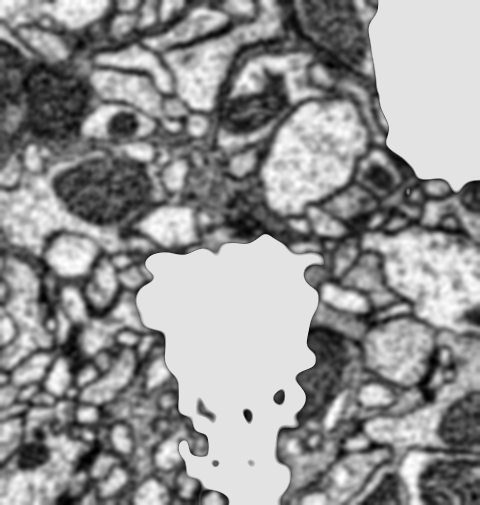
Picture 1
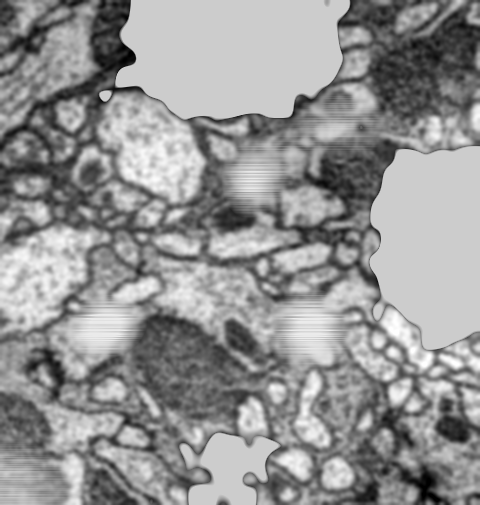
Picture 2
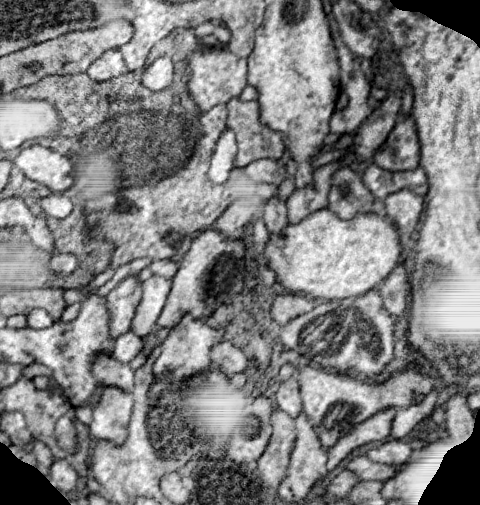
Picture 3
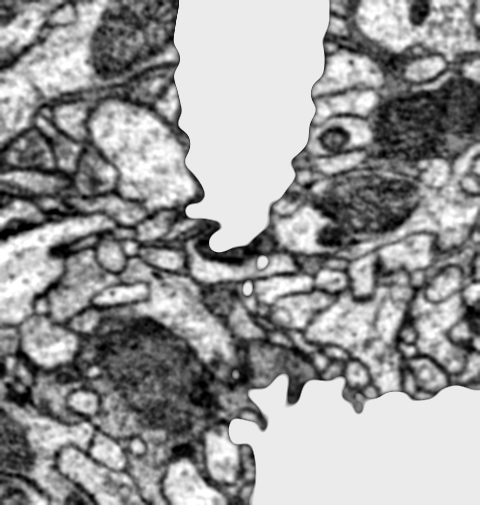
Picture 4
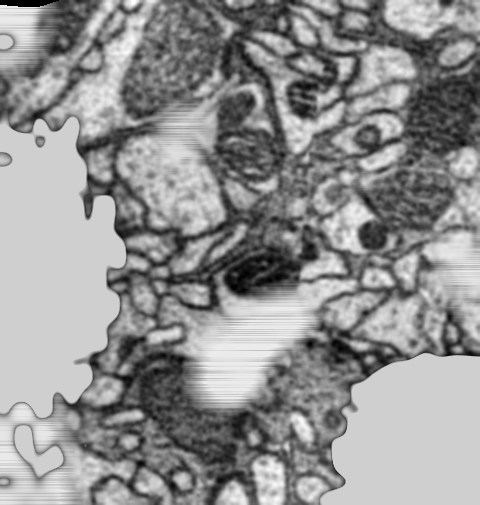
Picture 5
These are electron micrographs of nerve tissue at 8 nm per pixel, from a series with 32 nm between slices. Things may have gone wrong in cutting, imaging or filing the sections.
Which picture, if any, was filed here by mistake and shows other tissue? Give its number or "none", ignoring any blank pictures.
none

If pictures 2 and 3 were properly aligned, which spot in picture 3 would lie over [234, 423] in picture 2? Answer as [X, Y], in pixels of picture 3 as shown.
[58, 153]

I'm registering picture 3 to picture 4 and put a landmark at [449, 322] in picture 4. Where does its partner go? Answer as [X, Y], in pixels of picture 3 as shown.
[30, 422]

